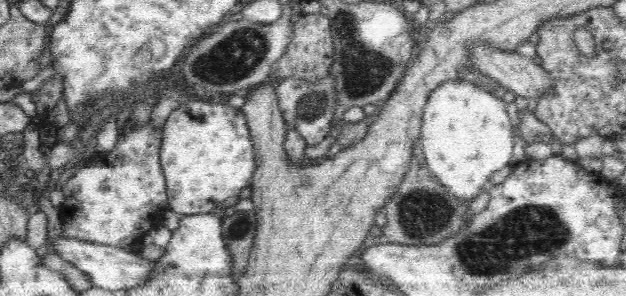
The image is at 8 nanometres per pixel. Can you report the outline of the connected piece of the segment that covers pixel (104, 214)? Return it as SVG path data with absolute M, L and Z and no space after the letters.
M150 125L138 131L128 127L126 135L120 137L114 151L110 150L110 153L102 154L104 159L96 159L90 167L79 169L65 184L61 184L65 195L65 200L60 207L63 221L61 235L118 248L127 246L135 248L143 237L158 225L163 213L169 207L163 168L158 159L158 149L162 139L163 135L154 131Z

